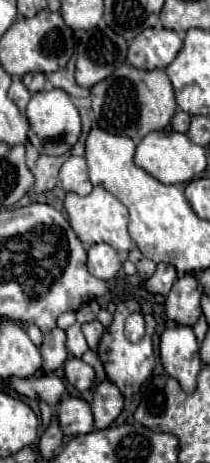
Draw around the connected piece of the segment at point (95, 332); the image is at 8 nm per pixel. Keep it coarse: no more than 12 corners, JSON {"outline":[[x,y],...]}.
{"outline":[[98,320],[84,324],[88,348],[96,350],[104,326]]}

